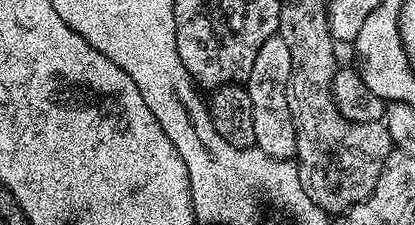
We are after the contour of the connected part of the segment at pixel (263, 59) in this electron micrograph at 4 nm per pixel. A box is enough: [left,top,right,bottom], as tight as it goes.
[245,36,296,160]

